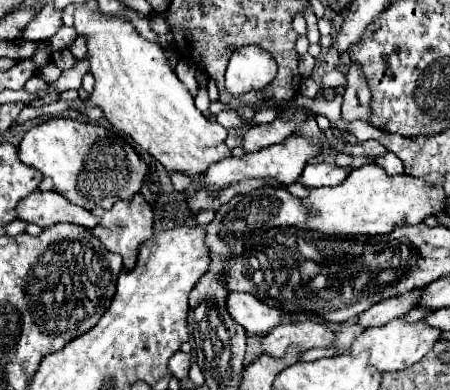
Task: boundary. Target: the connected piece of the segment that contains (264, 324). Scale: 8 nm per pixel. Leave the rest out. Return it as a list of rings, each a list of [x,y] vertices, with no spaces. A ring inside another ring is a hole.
[[[228,293],[226,309],[230,317],[250,335],[266,335],[280,325],[280,311],[268,307],[252,293]]]

